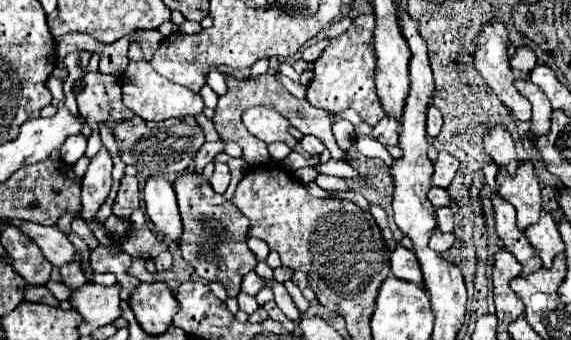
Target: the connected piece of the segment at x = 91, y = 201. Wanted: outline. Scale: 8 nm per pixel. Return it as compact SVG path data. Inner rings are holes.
M102 149L96 157L92 157L90 167L82 179L82 211L80 217L88 223L94 237L100 245L110 247L112 235L106 231L104 225L96 225L94 219L98 215L98 209L106 201L112 185L112 157L108 149Z

